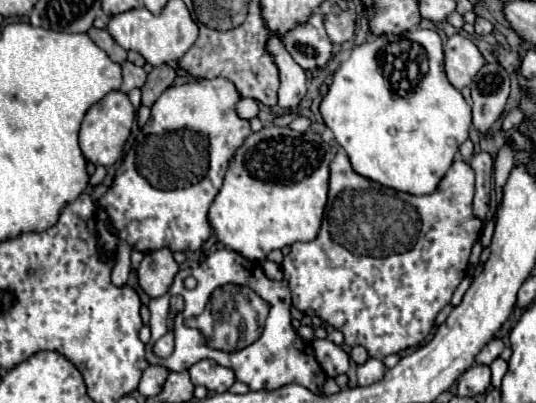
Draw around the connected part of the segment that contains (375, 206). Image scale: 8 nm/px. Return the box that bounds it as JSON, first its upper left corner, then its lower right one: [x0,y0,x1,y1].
[281,151,483,359]

